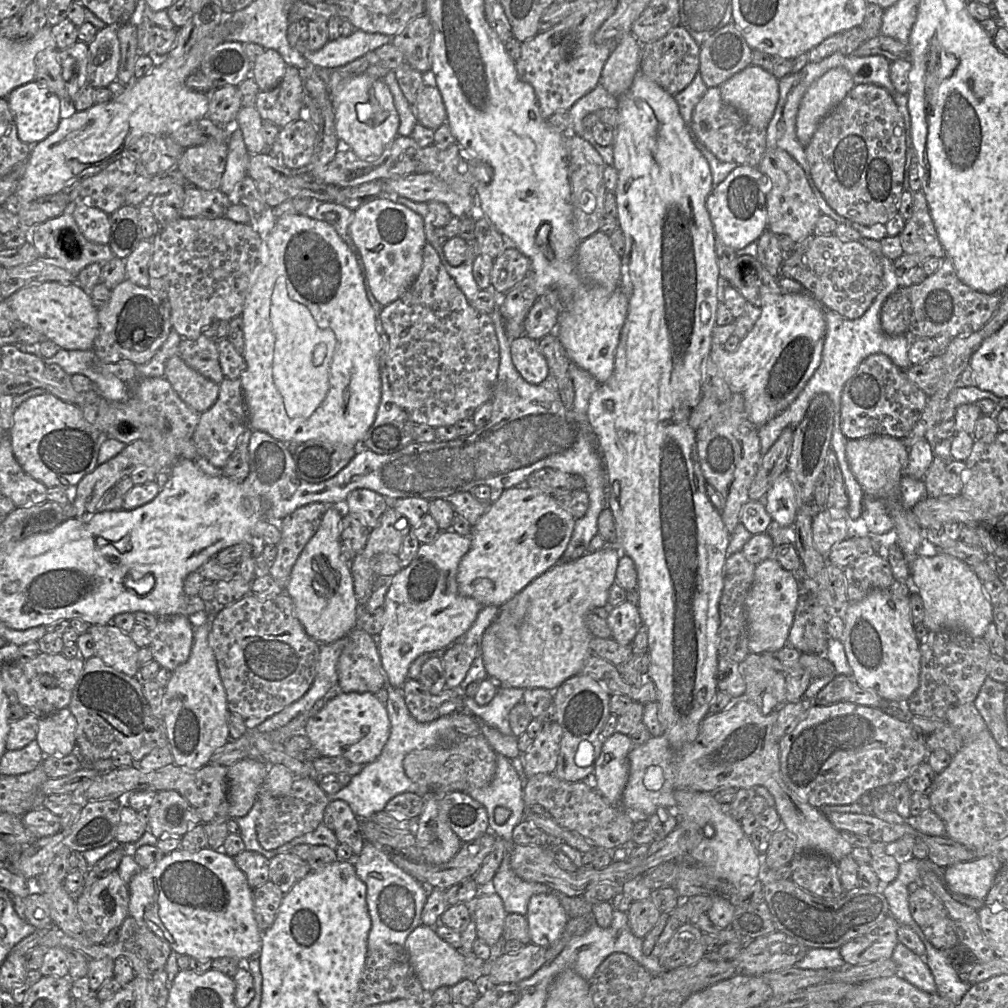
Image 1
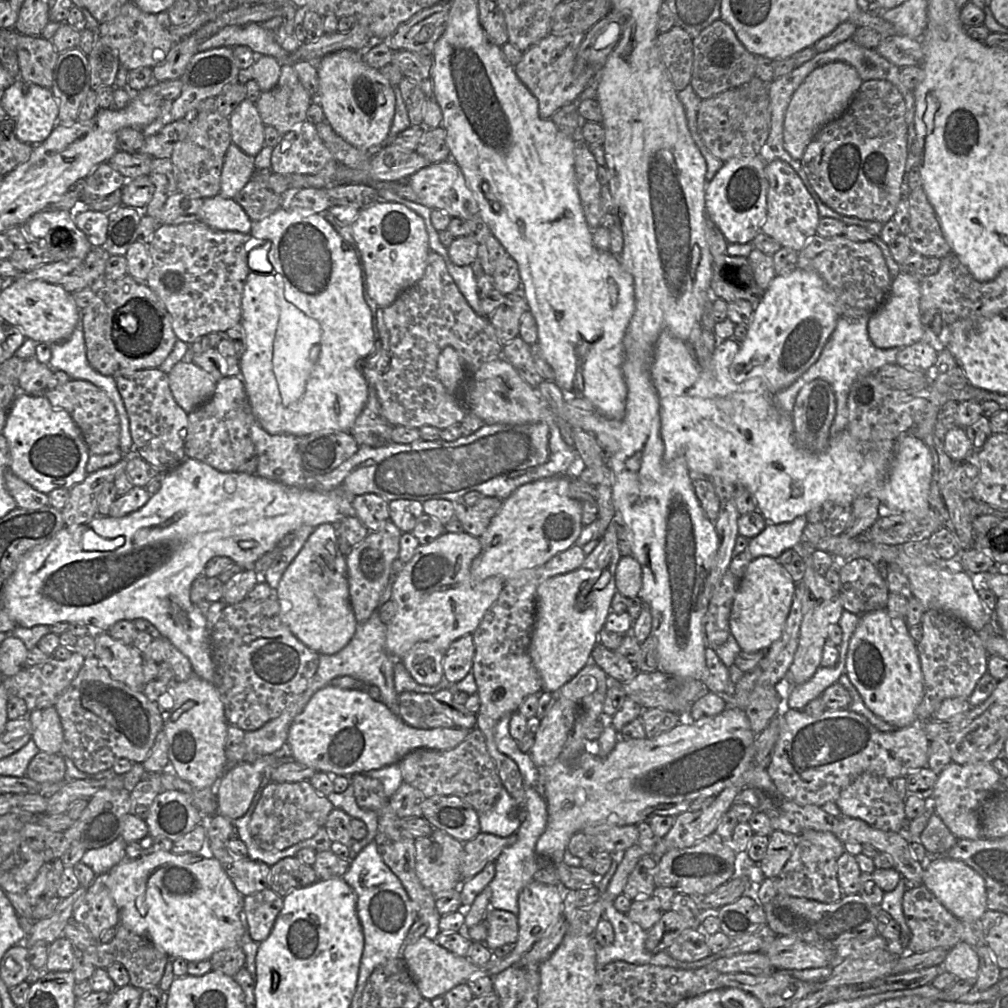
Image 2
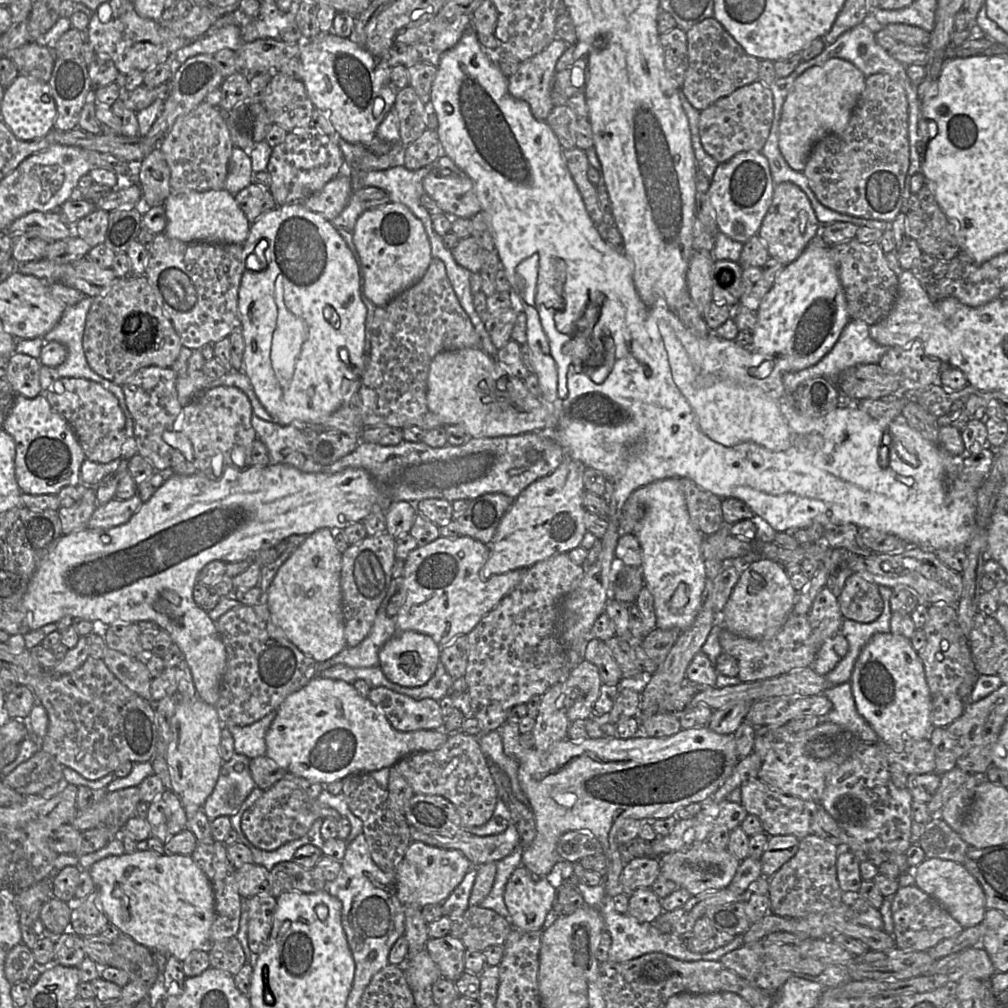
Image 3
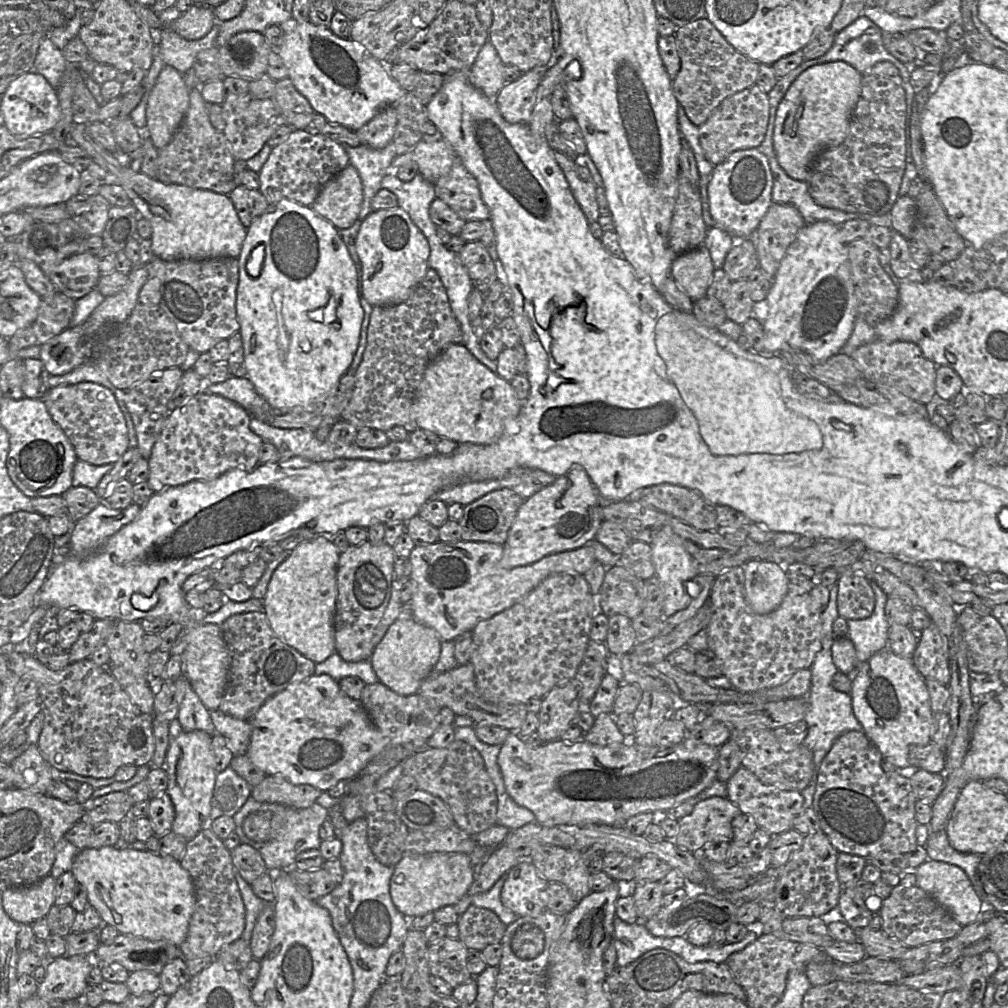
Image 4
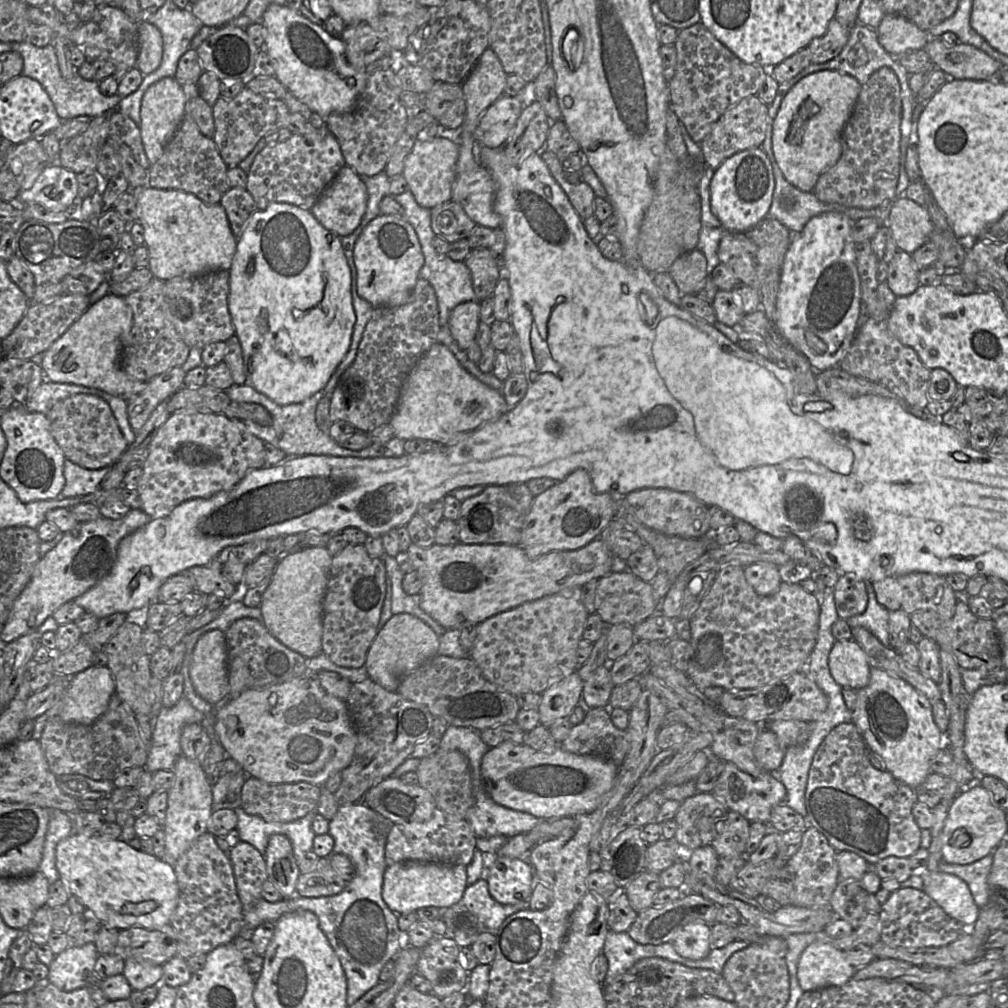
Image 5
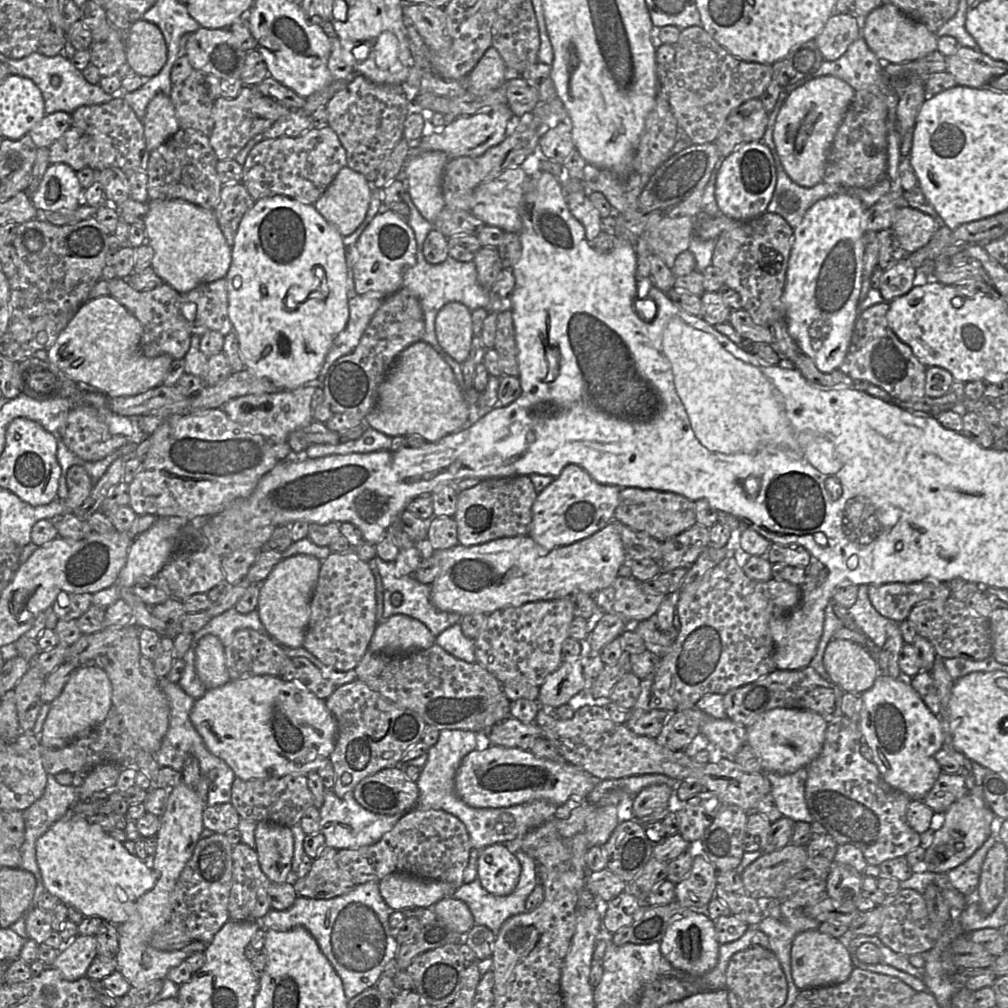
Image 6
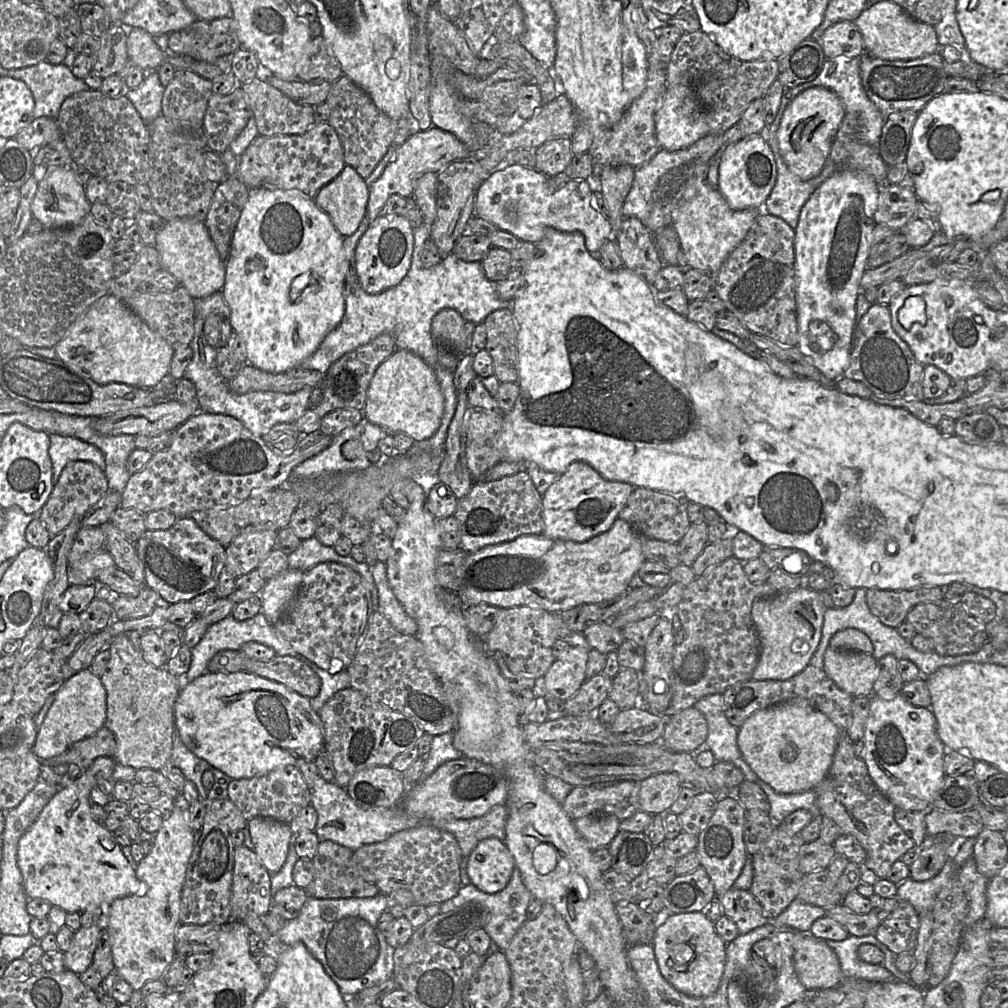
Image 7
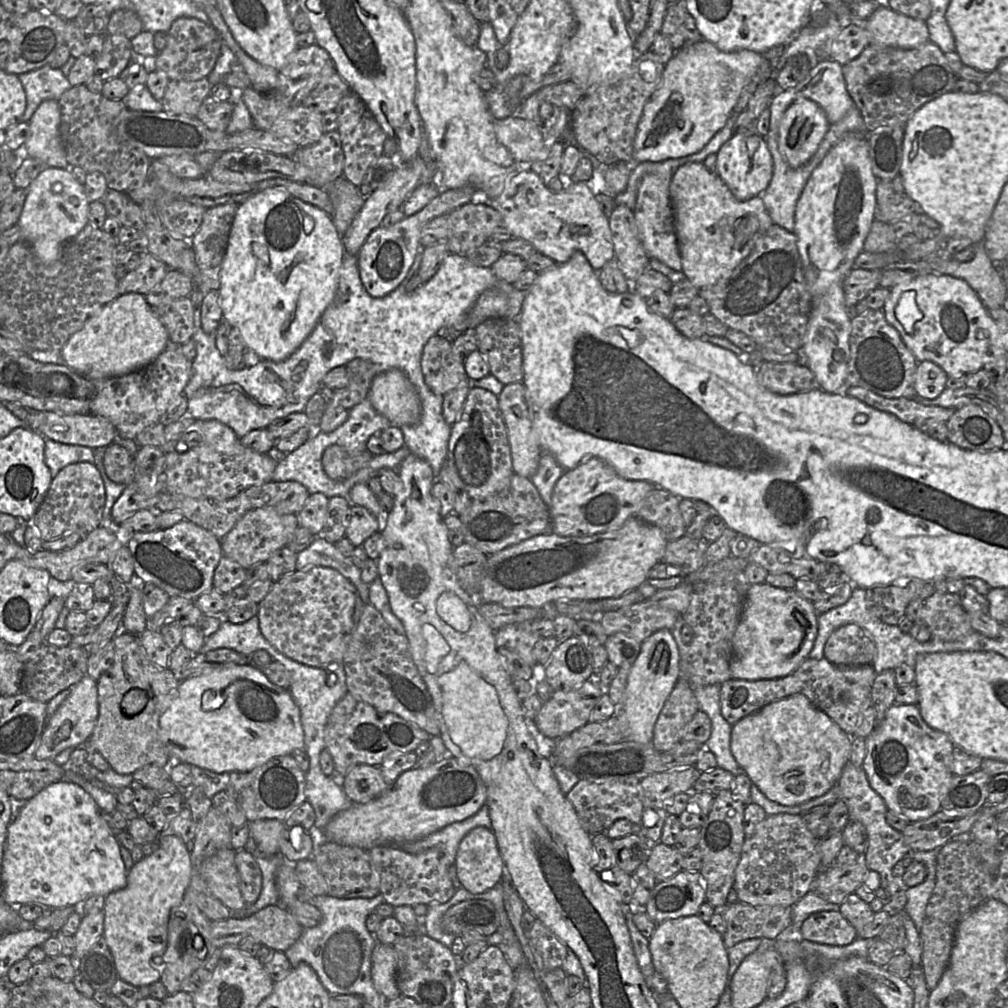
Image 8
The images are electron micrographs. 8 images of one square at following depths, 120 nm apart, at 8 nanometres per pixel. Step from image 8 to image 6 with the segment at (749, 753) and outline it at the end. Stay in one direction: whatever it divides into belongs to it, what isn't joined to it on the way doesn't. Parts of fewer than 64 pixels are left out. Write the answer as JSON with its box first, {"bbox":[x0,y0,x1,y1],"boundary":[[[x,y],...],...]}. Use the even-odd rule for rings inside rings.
{"bbox":[746,708,828,775],"boundary":[[[775,708],[762,714],[759,719],[746,727],[746,744],[749,745],[764,772],[779,775],[791,774],[808,765],[821,752],[828,723],[817,713],[809,710]]]}

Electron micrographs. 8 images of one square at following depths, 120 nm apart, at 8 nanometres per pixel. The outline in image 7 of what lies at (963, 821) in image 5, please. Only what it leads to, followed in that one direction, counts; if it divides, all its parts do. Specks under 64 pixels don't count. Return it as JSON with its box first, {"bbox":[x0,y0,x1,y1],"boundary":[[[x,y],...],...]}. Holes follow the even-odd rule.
{"bbox":[909,835,955,881],"boundary":[[[936,835],[933,838],[926,837],[924,847],[918,853],[914,862],[909,866],[910,875],[915,881],[927,881],[935,877],[949,859],[947,849],[955,837],[951,835]]]}

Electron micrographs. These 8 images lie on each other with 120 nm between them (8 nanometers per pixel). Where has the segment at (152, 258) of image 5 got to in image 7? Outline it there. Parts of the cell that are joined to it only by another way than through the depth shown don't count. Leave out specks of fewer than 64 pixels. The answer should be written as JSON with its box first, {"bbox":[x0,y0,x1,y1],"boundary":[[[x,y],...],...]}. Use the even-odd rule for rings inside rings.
{"bbox":[156,218,225,299],"boundary":[[[180,218],[166,221],[156,236],[161,269],[171,273],[193,299],[208,297],[221,291],[225,282],[225,267],[204,221]]]}

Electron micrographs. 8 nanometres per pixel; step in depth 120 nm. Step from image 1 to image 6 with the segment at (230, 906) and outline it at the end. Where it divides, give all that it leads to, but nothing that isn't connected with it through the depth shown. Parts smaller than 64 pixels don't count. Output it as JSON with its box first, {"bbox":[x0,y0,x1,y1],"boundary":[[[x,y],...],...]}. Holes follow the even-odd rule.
{"bbox":[36,808,157,925],"boundary":[[[71,808],[36,842],[36,861],[46,891],[58,897],[61,903],[75,907],[84,917],[99,917],[114,925],[127,921],[134,913],[136,900],[154,887],[157,874],[151,869],[152,859],[153,856],[149,855],[145,860],[131,855],[123,843],[112,838],[97,826],[91,825],[87,818]]]}

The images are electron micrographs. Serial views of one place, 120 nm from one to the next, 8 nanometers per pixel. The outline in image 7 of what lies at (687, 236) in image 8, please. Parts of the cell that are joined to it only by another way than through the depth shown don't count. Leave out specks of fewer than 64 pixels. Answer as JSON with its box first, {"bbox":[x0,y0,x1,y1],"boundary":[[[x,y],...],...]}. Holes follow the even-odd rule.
{"bbox":[672,184,759,274],"boundary":[[[704,184],[692,199],[680,203],[672,213],[672,226],[688,267],[708,274],[716,273],[728,255],[744,240],[759,213],[757,209],[731,208],[718,188]]]}

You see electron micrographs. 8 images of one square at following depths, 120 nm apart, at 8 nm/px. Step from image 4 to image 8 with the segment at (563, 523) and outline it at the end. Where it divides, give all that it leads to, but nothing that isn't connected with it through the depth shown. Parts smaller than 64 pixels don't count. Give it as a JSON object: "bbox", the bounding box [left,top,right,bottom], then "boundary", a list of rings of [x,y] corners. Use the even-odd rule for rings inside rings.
{"bbox":[549,458,655,537],"boundary":[[[598,458],[582,461],[571,470],[566,470],[557,480],[549,506],[552,532],[559,536],[585,537],[620,528],[631,516],[635,516],[642,501],[655,488],[647,481],[623,478],[616,470]]]}

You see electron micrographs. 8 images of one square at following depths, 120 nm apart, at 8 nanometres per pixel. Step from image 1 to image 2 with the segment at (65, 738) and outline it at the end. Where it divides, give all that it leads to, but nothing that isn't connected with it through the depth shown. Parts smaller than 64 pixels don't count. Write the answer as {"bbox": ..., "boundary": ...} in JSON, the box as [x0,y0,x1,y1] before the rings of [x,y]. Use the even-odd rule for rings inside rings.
{"bbox":[29,707,64,753],"boundary":[[[55,707],[34,710],[29,713],[32,725],[32,740],[40,751],[59,753],[64,734],[60,717]]]}

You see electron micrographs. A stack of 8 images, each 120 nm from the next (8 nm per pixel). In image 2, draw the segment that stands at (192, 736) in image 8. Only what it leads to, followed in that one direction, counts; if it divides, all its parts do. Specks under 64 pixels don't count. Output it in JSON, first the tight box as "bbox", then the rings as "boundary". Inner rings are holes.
{"bbox":[287,685,470,777],"boundary":[[[327,685],[318,690],[303,711],[293,720],[287,737],[294,761],[306,765],[316,772],[328,775],[351,777],[368,771],[399,763],[408,753],[417,749],[449,750],[459,745],[470,733],[470,729],[415,728],[407,725],[398,715],[381,701],[376,701],[365,689],[343,689]]]}

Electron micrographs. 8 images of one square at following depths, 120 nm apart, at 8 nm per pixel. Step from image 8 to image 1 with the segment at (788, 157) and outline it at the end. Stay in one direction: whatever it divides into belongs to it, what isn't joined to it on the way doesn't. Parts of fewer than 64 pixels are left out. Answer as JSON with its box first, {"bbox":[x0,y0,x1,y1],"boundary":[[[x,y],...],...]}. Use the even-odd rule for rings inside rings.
{"bbox":[796,67,855,146],"boundary":[[[842,67],[832,68],[806,90],[796,118],[796,135],[807,146],[821,120],[826,117],[855,86],[850,73]]]}

